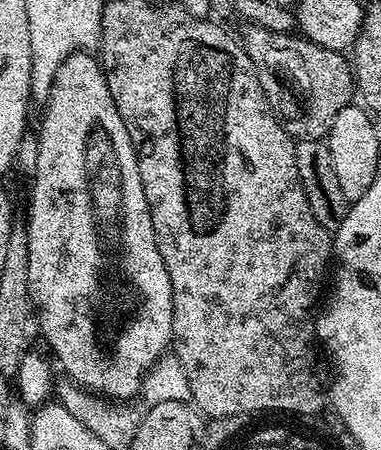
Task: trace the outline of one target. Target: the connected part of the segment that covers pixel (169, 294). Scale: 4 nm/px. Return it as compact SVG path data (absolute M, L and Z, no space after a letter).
M91 52L70 54L57 68L57 76L51 85L51 91L45 103L47 111L43 114L43 124L37 129L39 147L36 154L36 172L31 182L31 207L27 210L25 229L28 234L29 248L29 284L31 300L37 307L38 329L42 337L47 337L51 350L55 353L54 361L60 362L62 373L69 375L76 385L108 400L131 400L140 393L143 377L147 371L168 353L171 345L173 328L173 288L169 284L169 272L165 272L165 260L161 260L159 245L153 232L153 220L149 216L149 204L145 200L145 188L141 188L141 172L137 168L137 156L113 104L109 84L103 75L100 59Z

